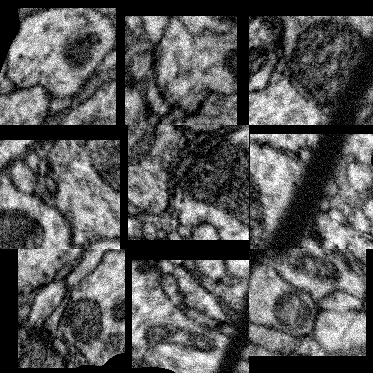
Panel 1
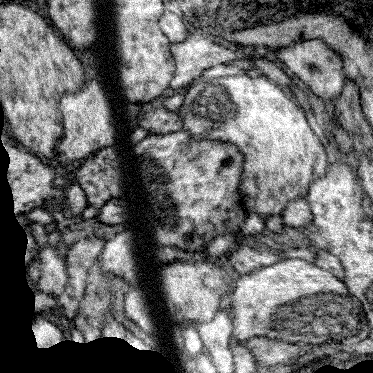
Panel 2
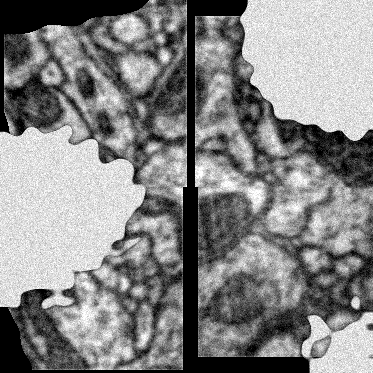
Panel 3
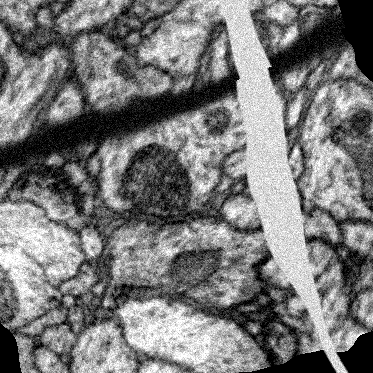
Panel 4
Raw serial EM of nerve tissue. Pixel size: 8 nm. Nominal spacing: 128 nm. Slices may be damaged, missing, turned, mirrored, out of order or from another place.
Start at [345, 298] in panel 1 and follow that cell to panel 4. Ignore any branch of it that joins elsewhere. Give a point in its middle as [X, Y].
[281, 13]

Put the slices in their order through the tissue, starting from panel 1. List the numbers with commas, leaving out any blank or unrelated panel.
1, 3, 4, 2

